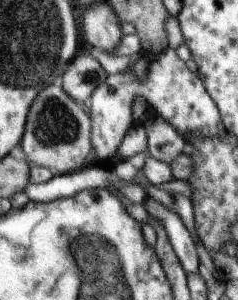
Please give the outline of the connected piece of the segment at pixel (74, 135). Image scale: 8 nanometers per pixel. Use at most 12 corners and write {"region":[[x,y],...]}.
{"region":[[49,84],[31,103],[21,149],[55,174],[88,164],[90,119]]}

